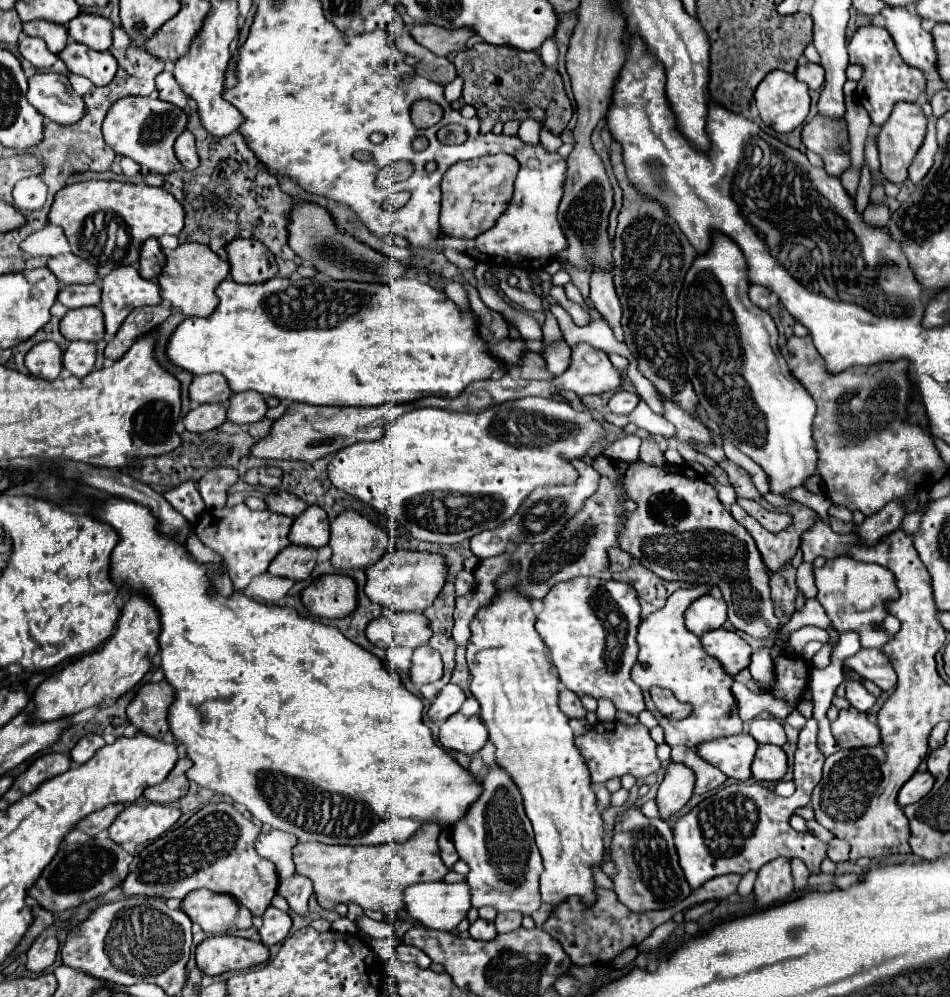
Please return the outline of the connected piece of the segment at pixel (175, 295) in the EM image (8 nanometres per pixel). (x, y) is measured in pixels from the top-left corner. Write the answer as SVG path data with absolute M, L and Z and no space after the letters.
M184 242L174 250L164 248L164 254L166 254L166 266L158 276L162 300L182 310L184 316L200 316L200 318L210 316L210 312L214 312L218 304L218 298L214 296L216 286L230 274L226 260L214 254L206 244L198 242Z

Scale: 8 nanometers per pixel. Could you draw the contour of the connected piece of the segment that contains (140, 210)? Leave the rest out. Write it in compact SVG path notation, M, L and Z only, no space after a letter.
M86 180L64 186L56 194L48 218L52 224L62 226L76 256L96 266L108 264L110 268L136 264L140 246L148 238L178 234L184 228L184 210L170 192L146 184L114 180Z

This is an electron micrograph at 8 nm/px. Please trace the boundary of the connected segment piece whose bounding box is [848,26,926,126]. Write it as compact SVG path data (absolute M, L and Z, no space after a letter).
M876 26L858 28L848 44L848 54L852 64L864 66L864 76L856 88L856 98L868 110L870 120L876 126L882 126L888 120L896 102L902 102L902 100L916 102L926 90L924 74L918 68L910 68L898 56L898 50L894 48L894 42L890 40L890 34L886 32L886 28L876 28Z

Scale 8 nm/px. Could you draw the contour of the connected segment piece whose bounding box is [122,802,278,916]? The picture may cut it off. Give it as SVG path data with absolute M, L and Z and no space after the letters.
M206 802L204 808L198 810L194 816L190 816L182 826L172 828L170 832L162 834L158 840L144 846L130 874L122 882L122 894L124 896L160 896L164 900L168 898L184 900L190 892L208 888L212 892L230 894L232 898L240 900L240 904L244 904L254 916L262 916L276 894L278 874L276 874L276 866L270 860L258 856L258 852L254 850L254 842L260 836L260 832L262 828L252 824L252 820L244 818L242 812L238 812L232 804Z

